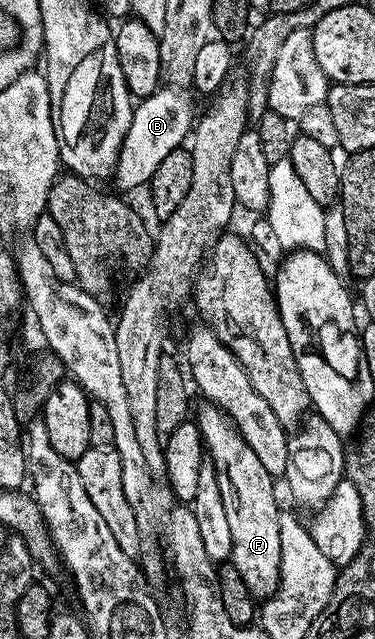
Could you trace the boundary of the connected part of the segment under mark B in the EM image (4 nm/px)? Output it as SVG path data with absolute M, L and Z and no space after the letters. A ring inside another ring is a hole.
M170 85L160 86L147 98L140 98L131 113L131 124L127 130L125 141L119 150L119 159L115 163L113 183L125 190L134 187L146 188L151 182L153 173L157 173L157 165L169 157L169 153L180 150L193 130L197 119L197 110L191 104L188 92Z

